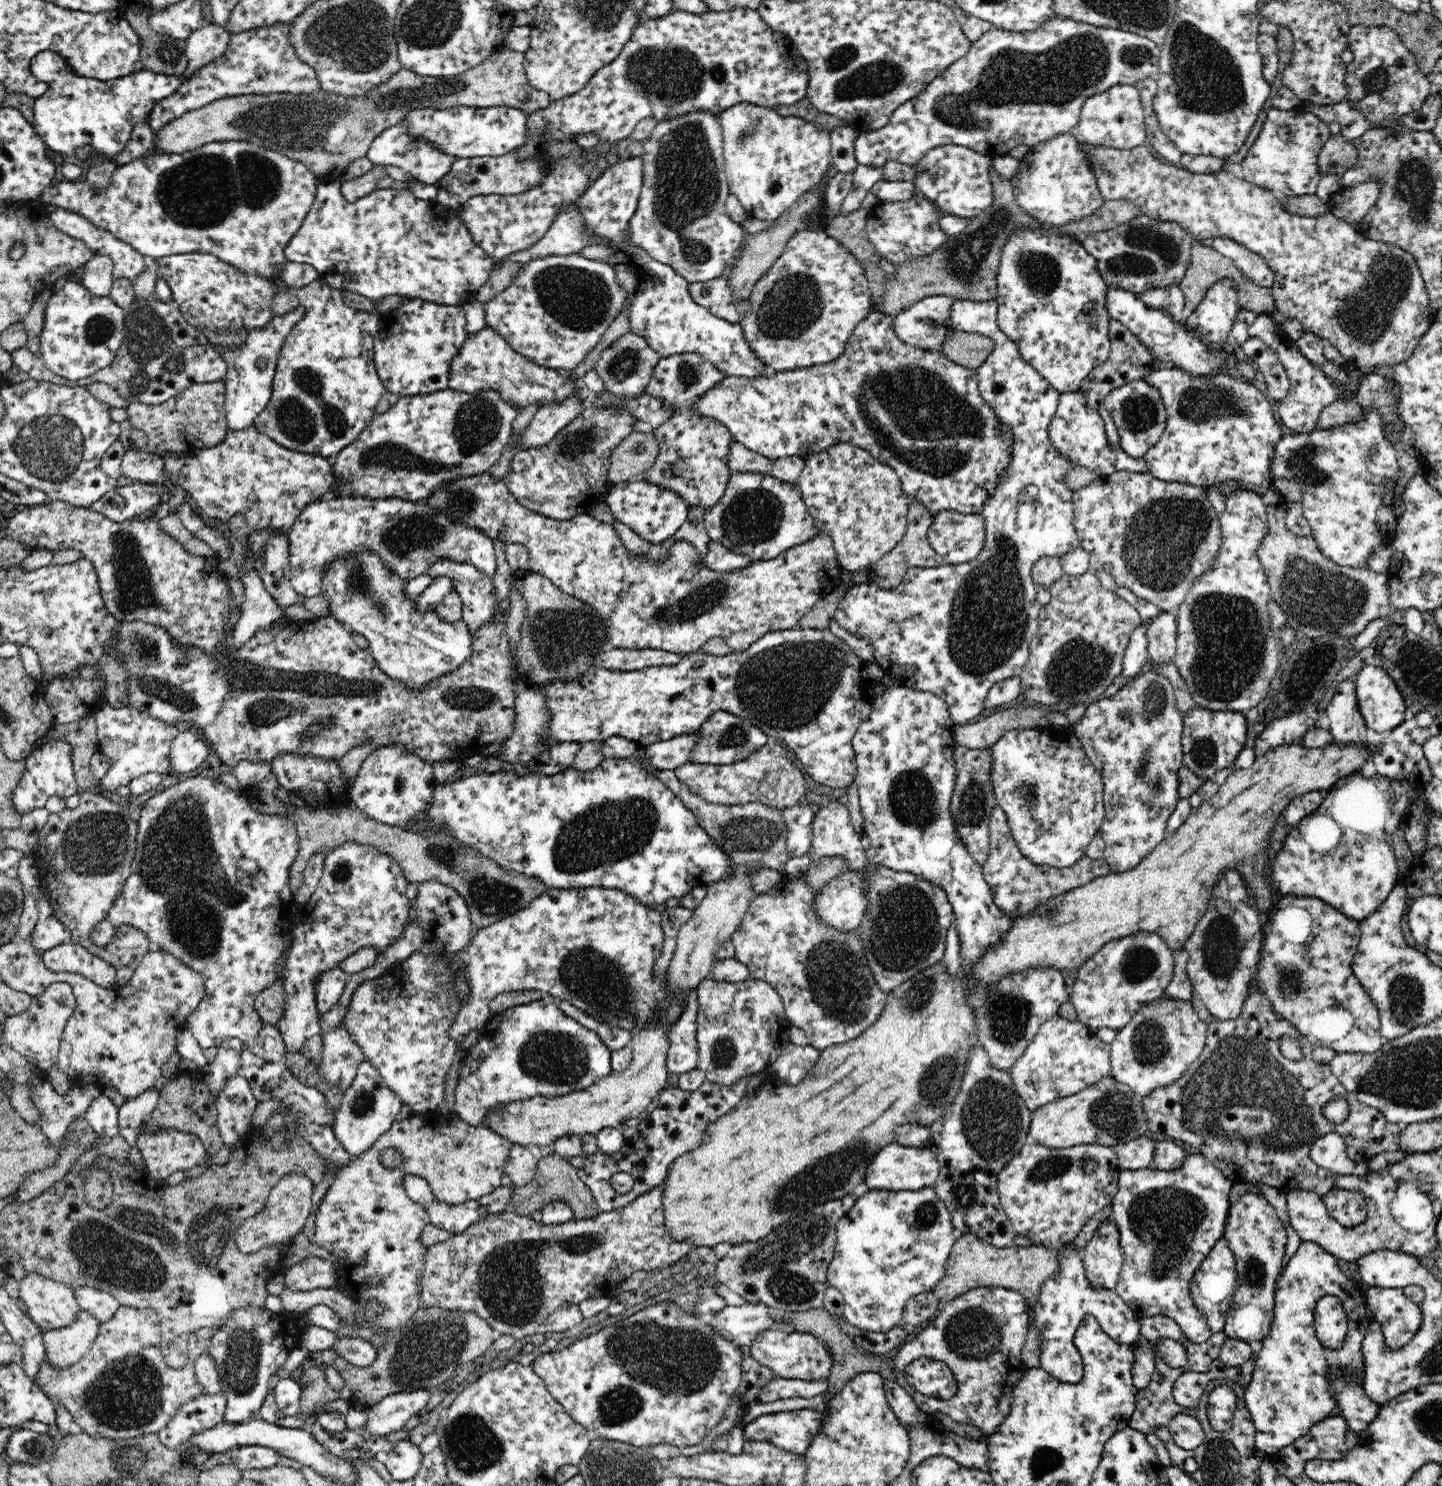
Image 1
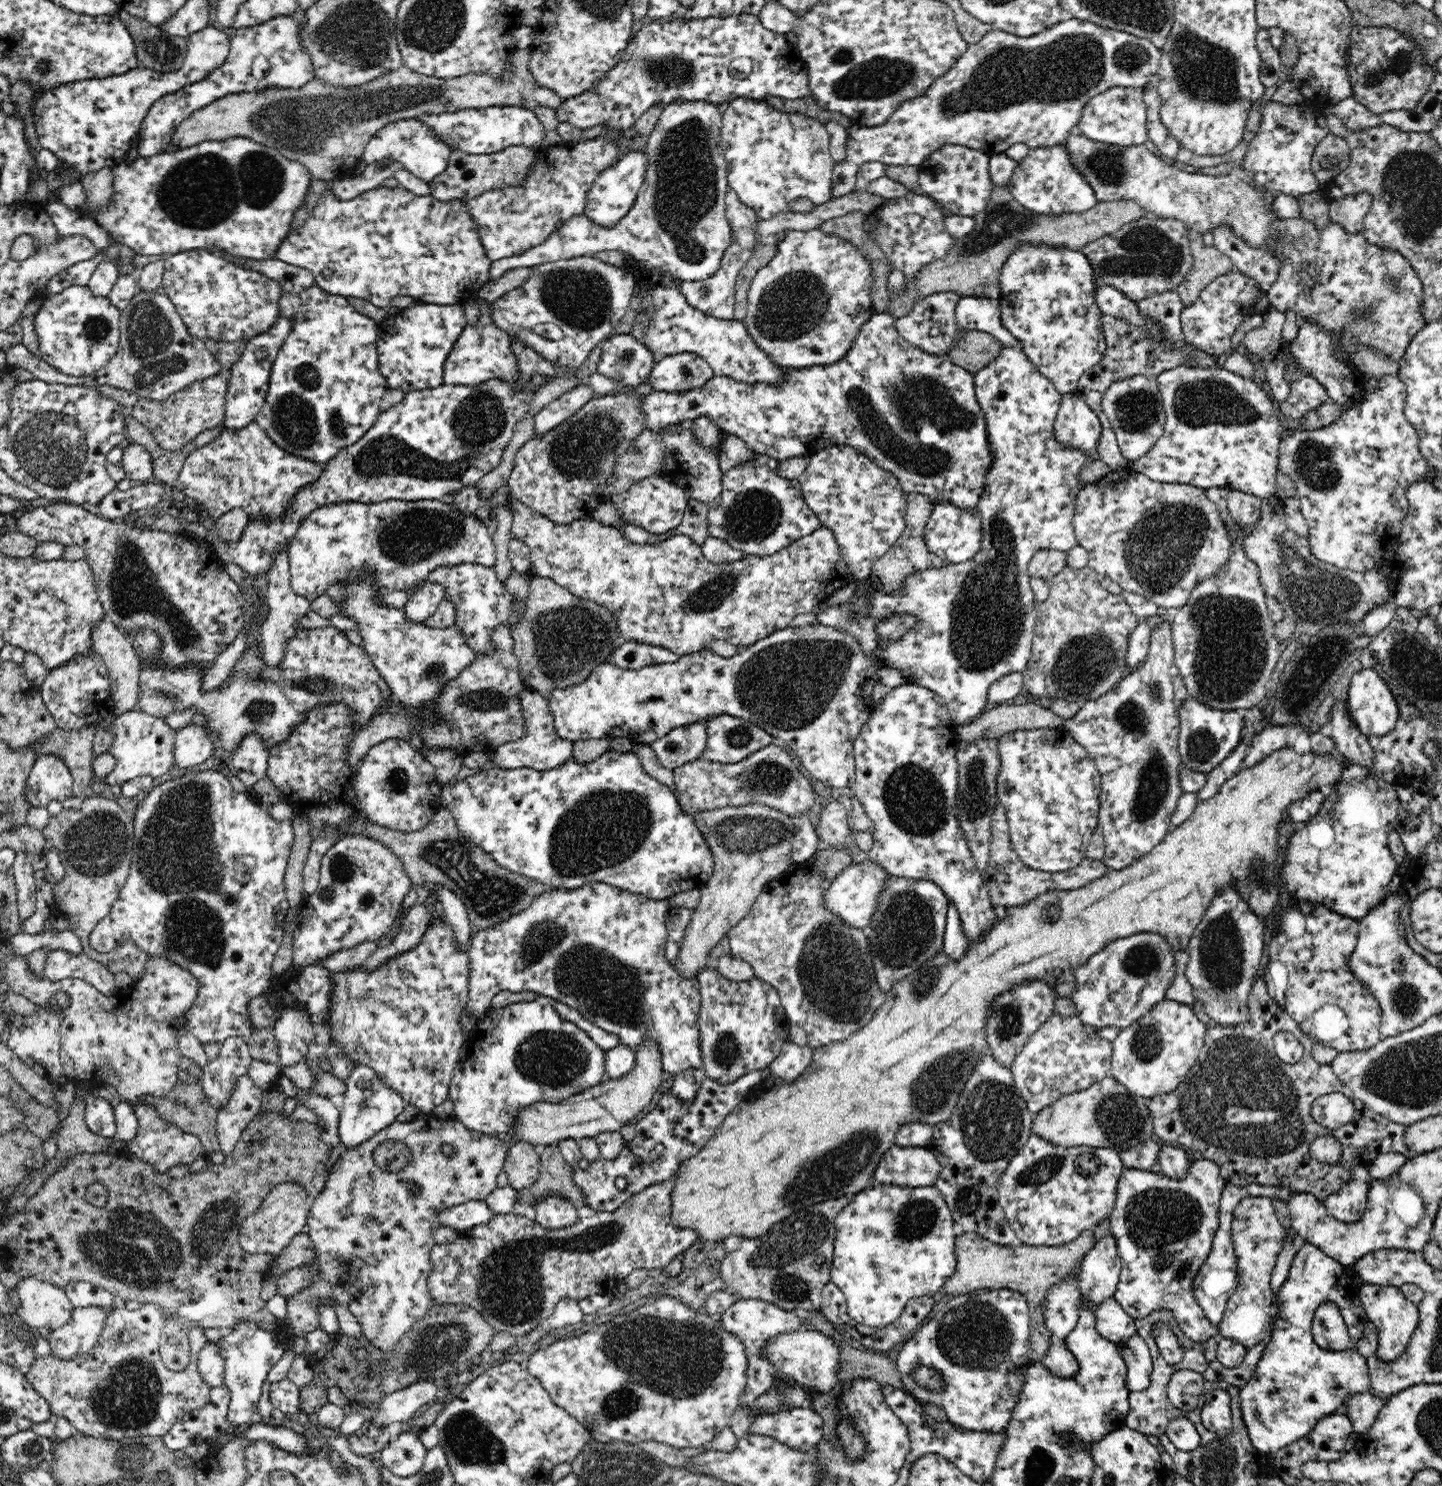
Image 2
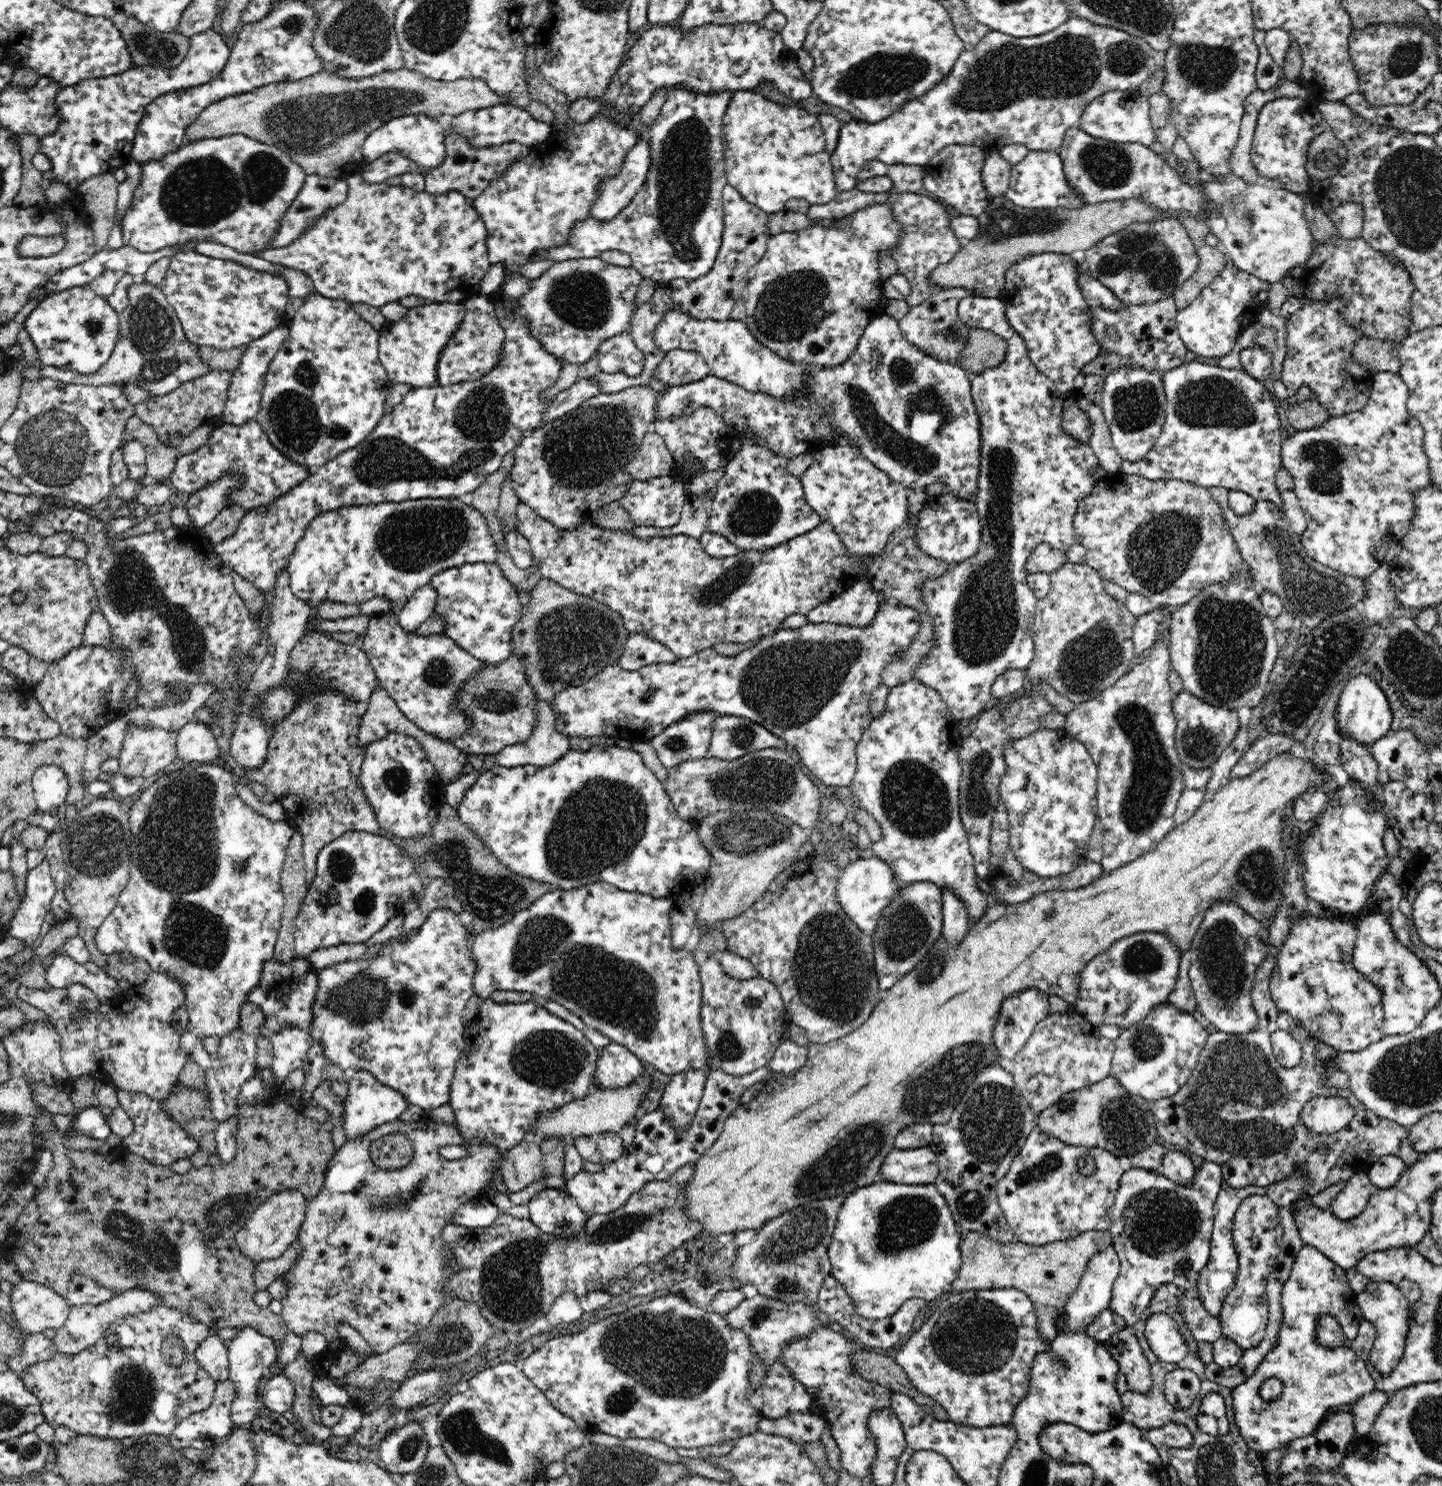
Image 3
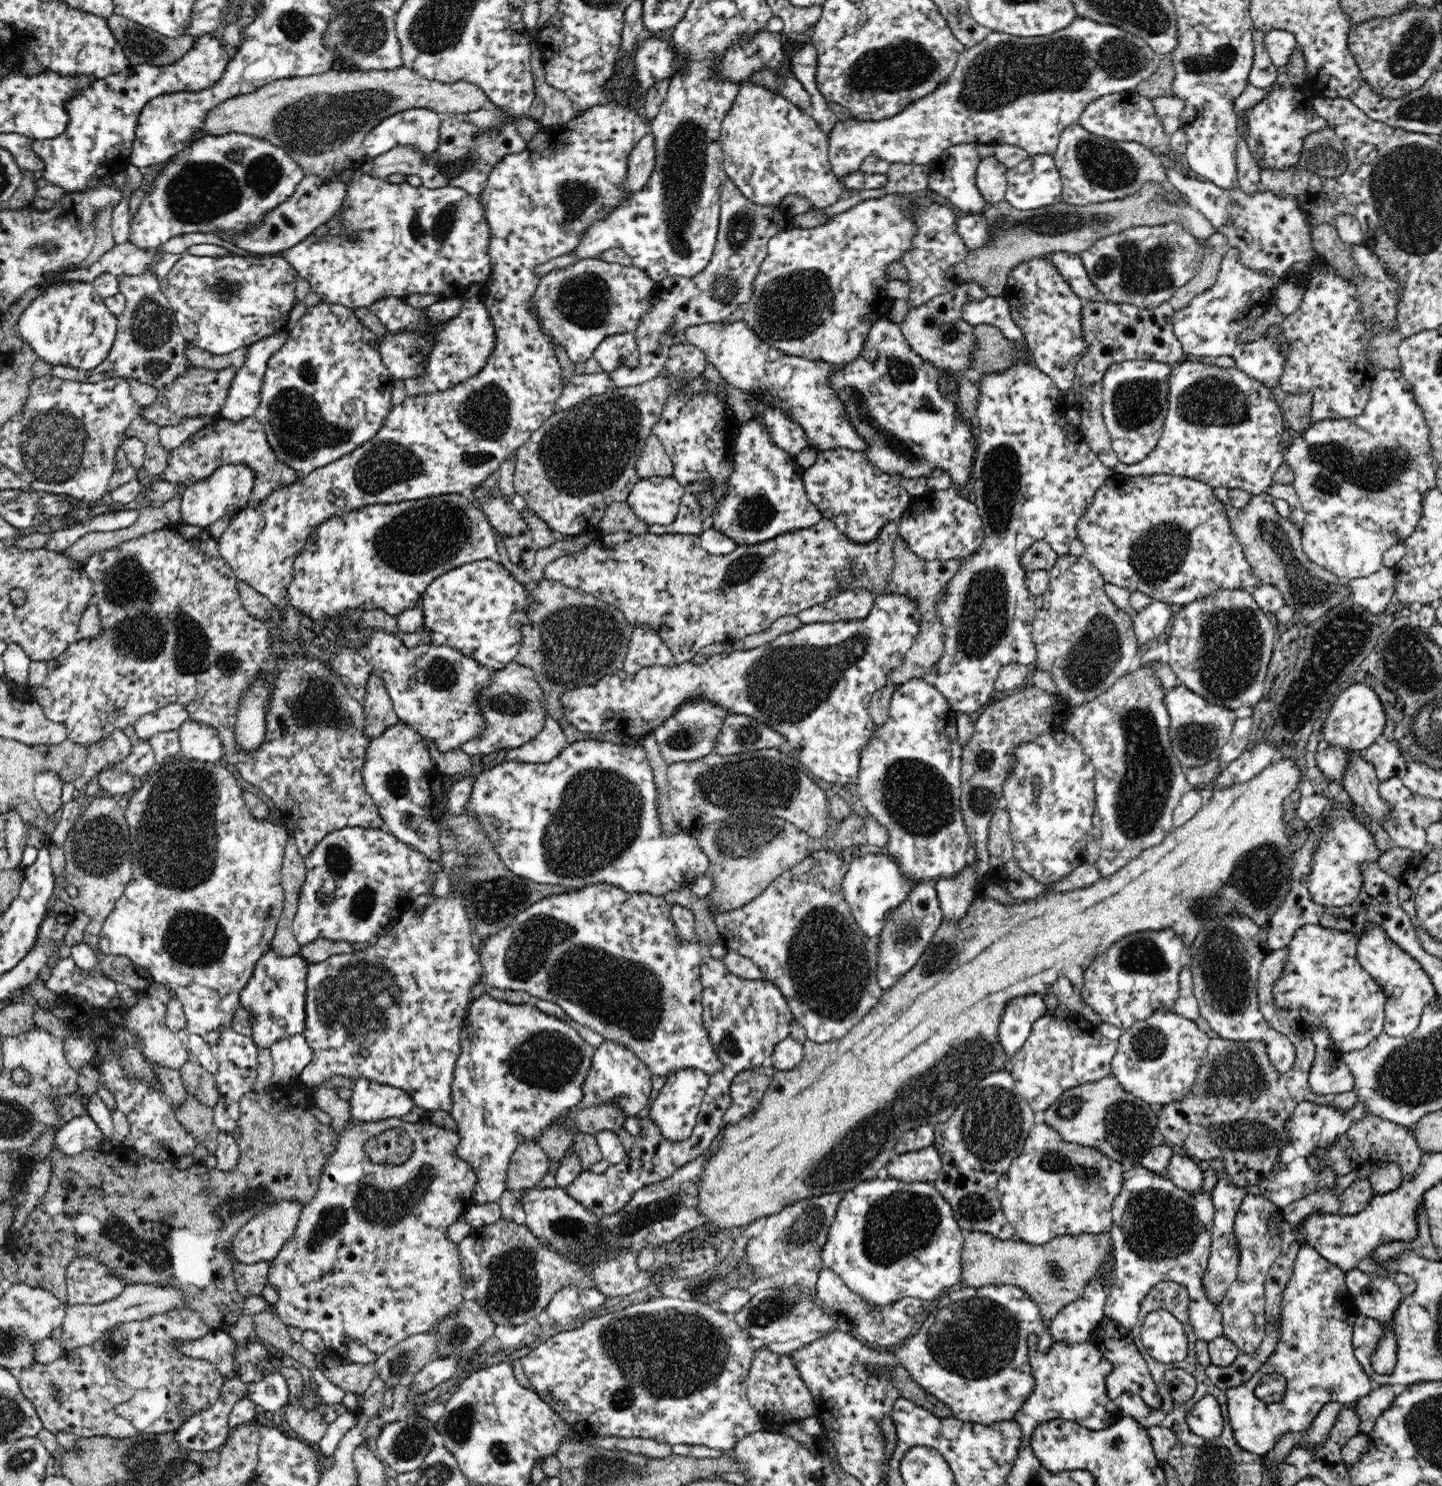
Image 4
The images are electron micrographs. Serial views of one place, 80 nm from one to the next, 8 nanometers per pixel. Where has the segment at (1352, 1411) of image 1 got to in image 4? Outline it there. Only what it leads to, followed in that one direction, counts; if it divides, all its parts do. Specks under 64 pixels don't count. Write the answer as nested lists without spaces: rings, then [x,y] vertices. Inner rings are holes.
[[[1394,1384],[1375,1386],[1366,1396],[1356,1401],[1355,1411],[1360,1415],[1360,1432],[1368,1434],[1376,1422],[1376,1418],[1382,1414],[1394,1402],[1403,1387]]]

